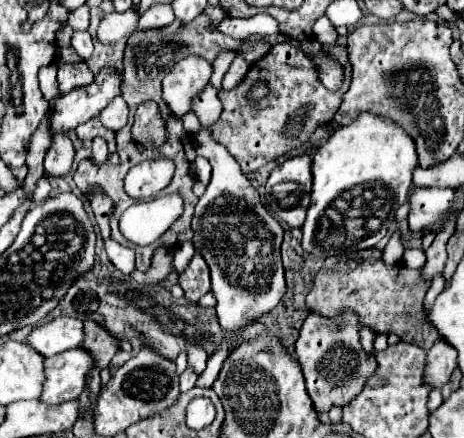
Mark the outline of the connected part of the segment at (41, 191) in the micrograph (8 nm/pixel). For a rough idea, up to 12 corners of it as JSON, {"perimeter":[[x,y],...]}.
{"perimeter":[[50,175],[38,181],[32,193],[34,203],[42,203],[52,189]]}

